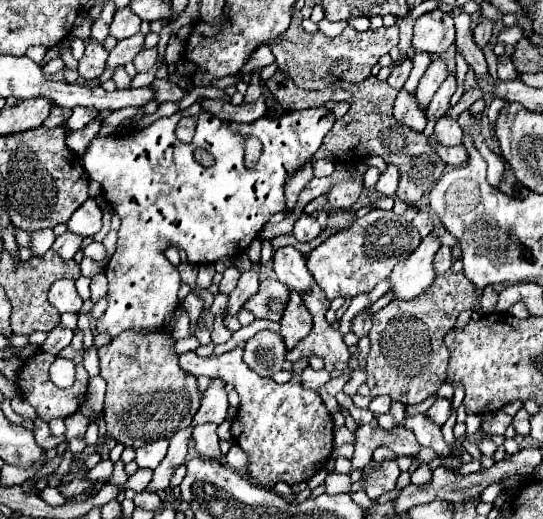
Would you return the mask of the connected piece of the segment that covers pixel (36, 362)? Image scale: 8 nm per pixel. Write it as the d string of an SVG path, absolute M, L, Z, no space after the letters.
M80 330L74 332L72 344L66 346L64 350L60 350L58 356L68 358L68 360L74 360L74 364L76 364L76 382L74 382L72 388L58 388L58 386L50 380L48 368L50 368L50 364L56 360L56 356L54 356L54 354L48 354L48 352L42 352L42 354L30 358L28 362L24 362L24 366L22 366L22 370L20 370L20 376L18 376L18 386L20 386L20 390L22 390L22 394L24 394L24 398L26 398L26 400L30 402L30 406L36 410L36 416L42 418L44 422L50 422L50 420L54 420L54 418L68 418L68 416L72 416L72 414L80 408L80 404L84 402L84 394L86 394L86 388L88 388L88 372L86 372L86 368L84 368L84 364L82 364L84 348L82 348L82 334L80 334Z

